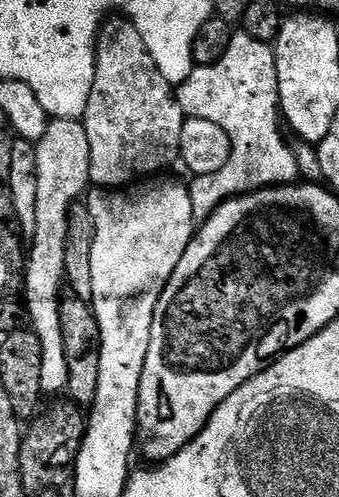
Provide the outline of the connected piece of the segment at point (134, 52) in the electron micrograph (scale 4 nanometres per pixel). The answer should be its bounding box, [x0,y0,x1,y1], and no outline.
[80,18,183,190]

